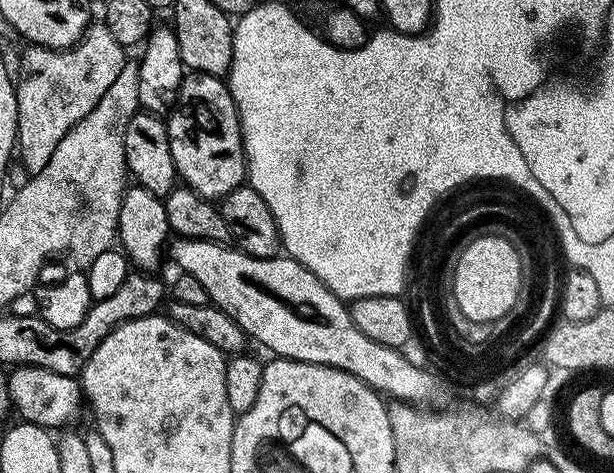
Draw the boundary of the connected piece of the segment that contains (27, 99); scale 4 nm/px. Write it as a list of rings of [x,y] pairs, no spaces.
[[[96,20],[84,37],[67,50],[29,45],[21,56],[21,72],[16,87],[16,145],[18,158],[31,175],[46,168],[58,140],[78,124],[106,96],[126,61],[126,47],[114,40],[110,28]]]

